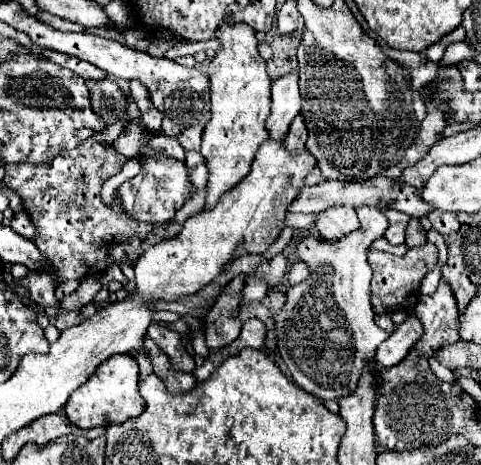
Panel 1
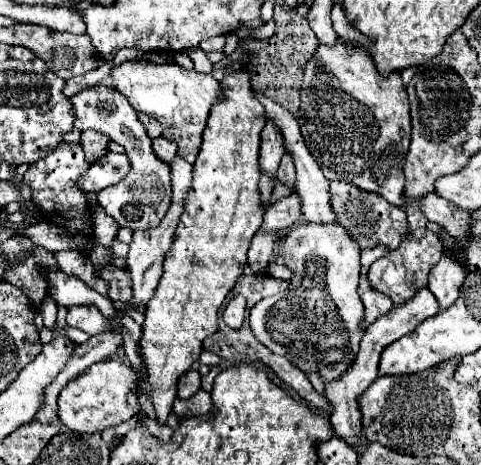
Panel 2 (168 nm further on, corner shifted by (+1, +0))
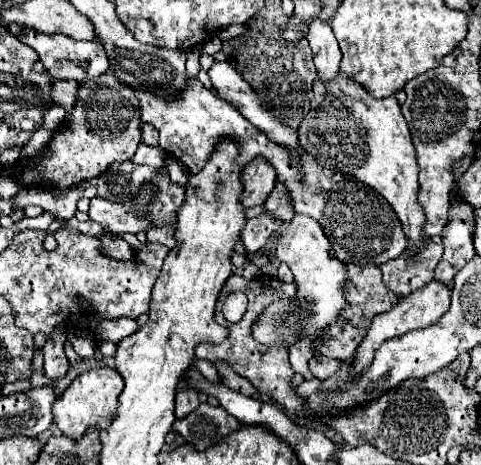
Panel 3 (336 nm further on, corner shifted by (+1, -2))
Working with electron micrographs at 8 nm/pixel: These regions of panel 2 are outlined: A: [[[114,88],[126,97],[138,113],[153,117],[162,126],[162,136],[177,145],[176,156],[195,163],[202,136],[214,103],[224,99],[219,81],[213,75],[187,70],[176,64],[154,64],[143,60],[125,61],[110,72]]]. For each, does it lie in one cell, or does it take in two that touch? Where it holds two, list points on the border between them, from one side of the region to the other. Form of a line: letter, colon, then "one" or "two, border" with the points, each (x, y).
A: one

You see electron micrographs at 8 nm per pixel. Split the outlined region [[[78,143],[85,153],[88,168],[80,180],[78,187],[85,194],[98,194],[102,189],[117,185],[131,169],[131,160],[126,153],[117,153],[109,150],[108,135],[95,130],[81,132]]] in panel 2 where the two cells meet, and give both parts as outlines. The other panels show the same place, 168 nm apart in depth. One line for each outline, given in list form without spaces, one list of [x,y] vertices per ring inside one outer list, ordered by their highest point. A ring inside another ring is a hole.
[[[95,130],[83,131],[80,135],[81,138],[78,143],[84,149],[88,166],[94,165],[97,159],[100,159],[100,157],[103,157],[103,154],[110,151],[108,145],[111,139],[108,135],[104,135],[104,133]]]
[[[109,151],[90,165],[78,180],[78,187],[85,194],[98,194],[102,189],[117,185],[131,169],[131,160],[126,153]]]

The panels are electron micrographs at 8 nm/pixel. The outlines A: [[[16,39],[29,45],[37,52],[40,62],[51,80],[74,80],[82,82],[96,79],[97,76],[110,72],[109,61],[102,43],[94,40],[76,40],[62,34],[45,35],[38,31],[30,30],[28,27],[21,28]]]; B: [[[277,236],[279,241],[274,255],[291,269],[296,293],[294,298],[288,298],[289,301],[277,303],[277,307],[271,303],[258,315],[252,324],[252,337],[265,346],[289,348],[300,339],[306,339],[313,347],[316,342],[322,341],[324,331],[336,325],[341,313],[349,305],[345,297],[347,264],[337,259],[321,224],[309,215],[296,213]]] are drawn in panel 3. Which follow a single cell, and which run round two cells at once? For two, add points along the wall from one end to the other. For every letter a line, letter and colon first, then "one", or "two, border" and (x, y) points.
A: one
B: one

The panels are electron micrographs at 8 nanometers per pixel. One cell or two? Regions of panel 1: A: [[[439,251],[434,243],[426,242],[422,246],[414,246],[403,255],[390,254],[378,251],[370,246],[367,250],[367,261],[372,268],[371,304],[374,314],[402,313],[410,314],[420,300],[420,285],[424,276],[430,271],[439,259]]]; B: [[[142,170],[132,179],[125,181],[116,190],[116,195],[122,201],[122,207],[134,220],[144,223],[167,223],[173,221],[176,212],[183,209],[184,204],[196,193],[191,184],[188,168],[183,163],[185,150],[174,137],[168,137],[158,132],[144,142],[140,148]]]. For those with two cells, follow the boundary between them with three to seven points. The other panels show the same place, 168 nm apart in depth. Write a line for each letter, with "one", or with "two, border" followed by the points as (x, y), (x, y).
A: one
B: two, border (147, 142), (146, 145), (150, 149), (182, 161)

